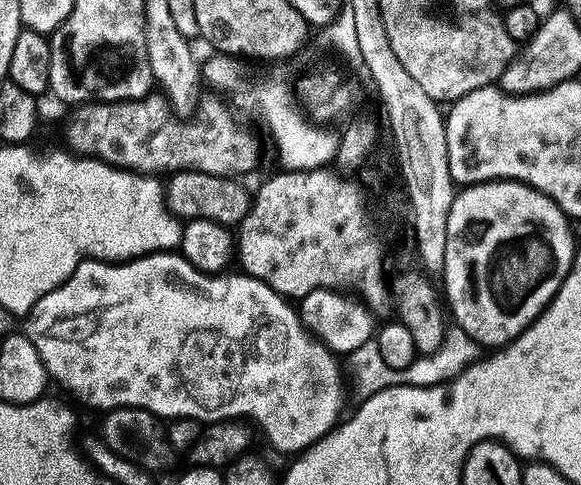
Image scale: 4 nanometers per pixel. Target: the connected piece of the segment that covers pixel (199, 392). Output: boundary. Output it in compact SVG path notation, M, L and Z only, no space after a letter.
M172 251L155 252L152 256L138 256L136 260L106 262L104 260L85 260L55 290L43 294L39 302L24 317L23 334L39 350L43 366L49 372L54 385L62 384L75 399L89 408L145 408L158 418L180 418L186 416L202 422L227 420L230 422L250 422L254 420L265 431L269 444L281 452L300 454L331 429L337 427L345 408L345 376L341 373L338 353L335 353L318 339L301 320L301 313L293 308L288 299L280 296L269 284L259 282L254 276L246 276L237 270L224 274L201 272L193 263Z

